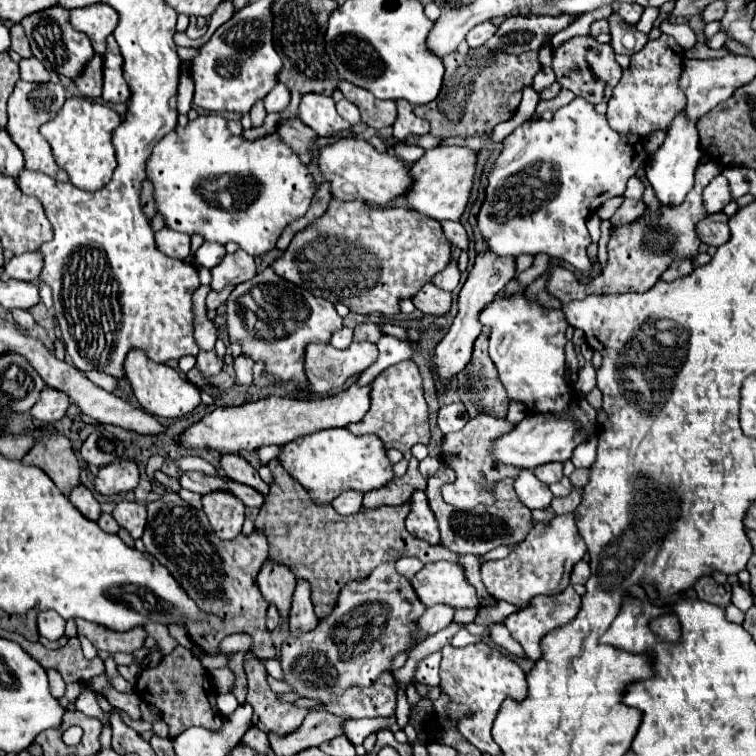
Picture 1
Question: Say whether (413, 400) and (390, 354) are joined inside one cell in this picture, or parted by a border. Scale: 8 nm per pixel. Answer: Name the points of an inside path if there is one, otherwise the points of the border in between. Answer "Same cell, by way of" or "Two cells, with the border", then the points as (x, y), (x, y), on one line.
Two cells, with the border (371, 383), (383, 370), (386, 370), (387, 368), (390, 368), (391, 366), (398, 364), (400, 361), (411, 359)

